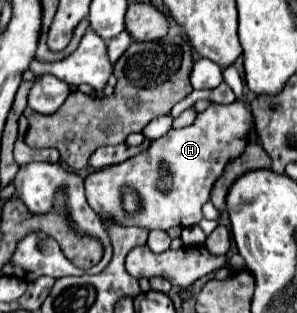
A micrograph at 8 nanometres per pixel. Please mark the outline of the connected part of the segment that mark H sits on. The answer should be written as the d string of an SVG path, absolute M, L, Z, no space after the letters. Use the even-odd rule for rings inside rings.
M235 100L233 104L209 104L207 110L199 112L195 122L191 126L185 126L181 130L169 130L165 136L153 140L149 144L147 150L143 150L141 154L121 162L121 164L113 164L101 170L91 172L85 178L85 194L87 194L87 202L89 206L97 212L97 214L113 214L117 218L117 222L125 224L125 226L141 226L141 228L149 228L149 230L169 230L173 226L195 226L201 222L203 218L203 204L209 200L211 188L213 184L223 176L223 170L227 166L227 162L233 158L239 158L245 152L247 146L247 134L253 128L253 114L249 110L249 106L241 100ZM123 188L131 188L135 194L141 196L143 208L135 214L127 214L123 210Z

